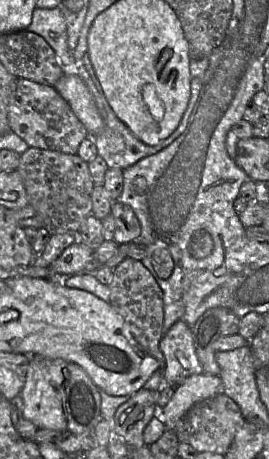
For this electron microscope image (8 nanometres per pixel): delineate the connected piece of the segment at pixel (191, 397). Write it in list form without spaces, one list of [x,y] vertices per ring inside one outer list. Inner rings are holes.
[[[201,373],[187,377],[175,387],[173,396],[163,409],[166,429],[175,431],[177,423],[195,404],[220,393],[223,393],[220,376]]]

